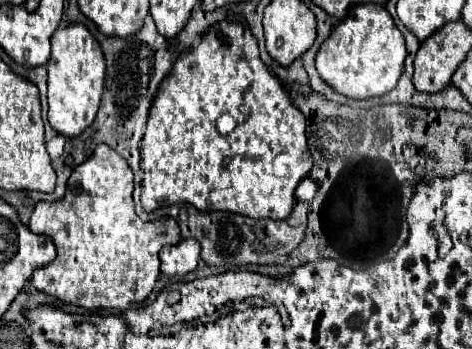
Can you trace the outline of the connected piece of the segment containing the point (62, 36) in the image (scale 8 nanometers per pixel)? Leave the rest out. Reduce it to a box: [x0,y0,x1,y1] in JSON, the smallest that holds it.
[47,24,105,138]

